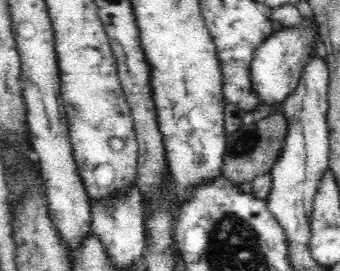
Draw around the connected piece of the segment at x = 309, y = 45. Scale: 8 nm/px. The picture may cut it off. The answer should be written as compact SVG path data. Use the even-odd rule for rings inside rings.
M302 19L301 25L297 27L282 27L274 31L256 48L250 65L250 82L260 105L280 105L295 91L304 64L314 50L314 41L319 37L318 31L313 19Z

